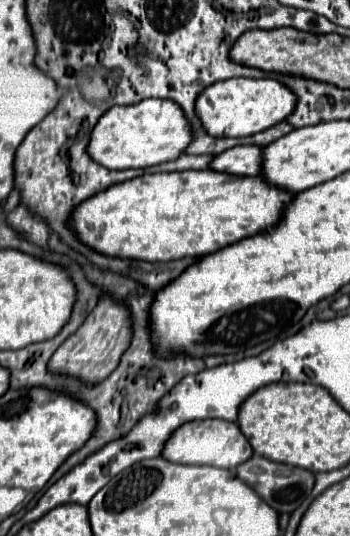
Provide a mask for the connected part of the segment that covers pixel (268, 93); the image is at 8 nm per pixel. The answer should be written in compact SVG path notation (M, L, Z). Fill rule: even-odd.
M230 78L208 86L196 100L196 112L210 136L252 136L284 122L298 104L298 96L274 78Z

